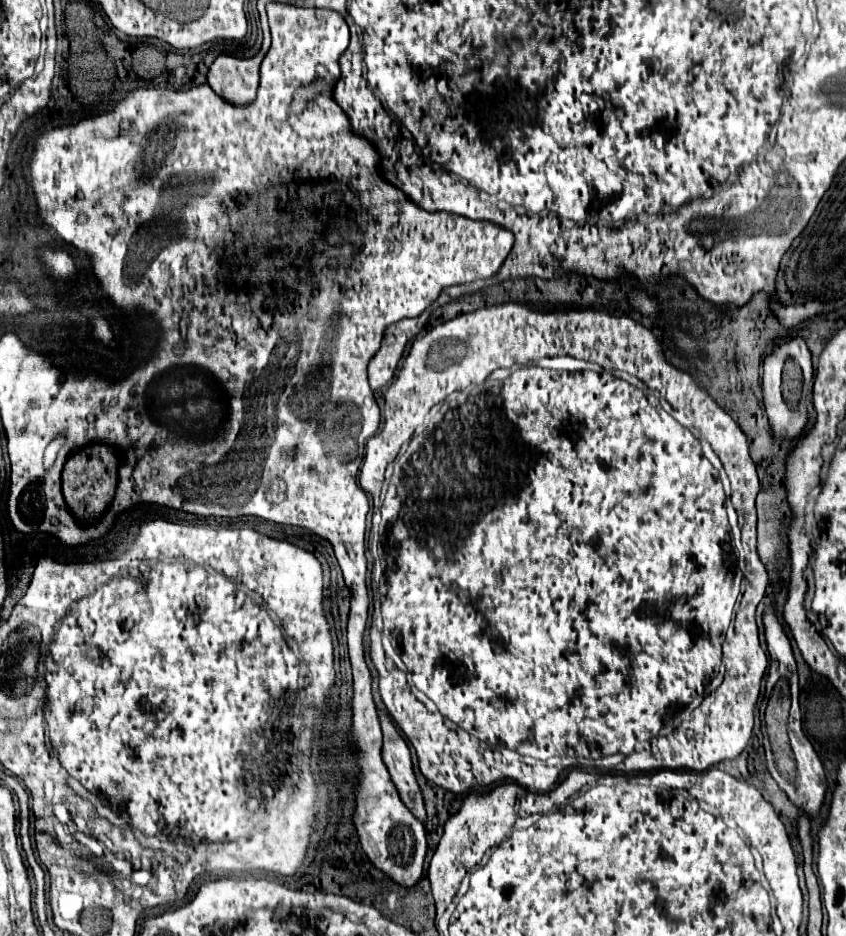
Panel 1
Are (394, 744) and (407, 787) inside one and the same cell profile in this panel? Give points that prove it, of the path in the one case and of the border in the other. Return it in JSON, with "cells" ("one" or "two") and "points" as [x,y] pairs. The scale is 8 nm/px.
{"cells":"one","points":[[389,759],[393,771],[406,788]]}

